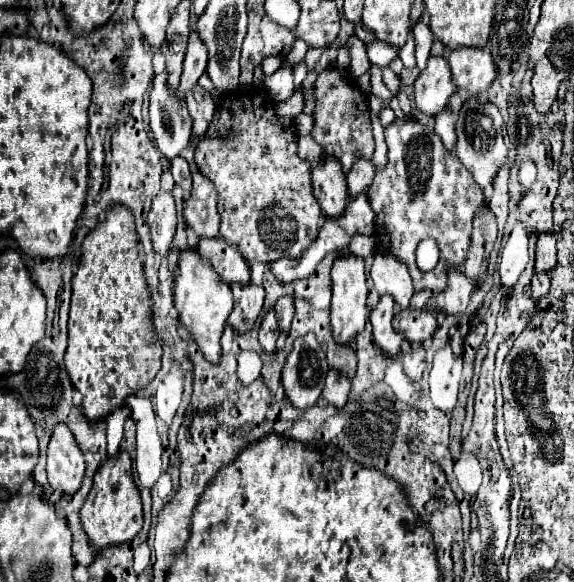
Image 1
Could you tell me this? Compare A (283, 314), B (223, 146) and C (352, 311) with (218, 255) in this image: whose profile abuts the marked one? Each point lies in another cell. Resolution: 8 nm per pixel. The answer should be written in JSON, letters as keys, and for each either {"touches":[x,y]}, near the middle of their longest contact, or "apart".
{"A":"apart","B":{"touches":[235,248]},"C":"apart"}

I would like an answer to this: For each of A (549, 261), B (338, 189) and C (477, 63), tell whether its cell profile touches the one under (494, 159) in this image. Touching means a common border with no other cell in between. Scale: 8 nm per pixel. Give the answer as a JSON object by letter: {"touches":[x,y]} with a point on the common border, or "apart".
{"A":"apart","B":"apart","C":{"touches":[475,95]}}

